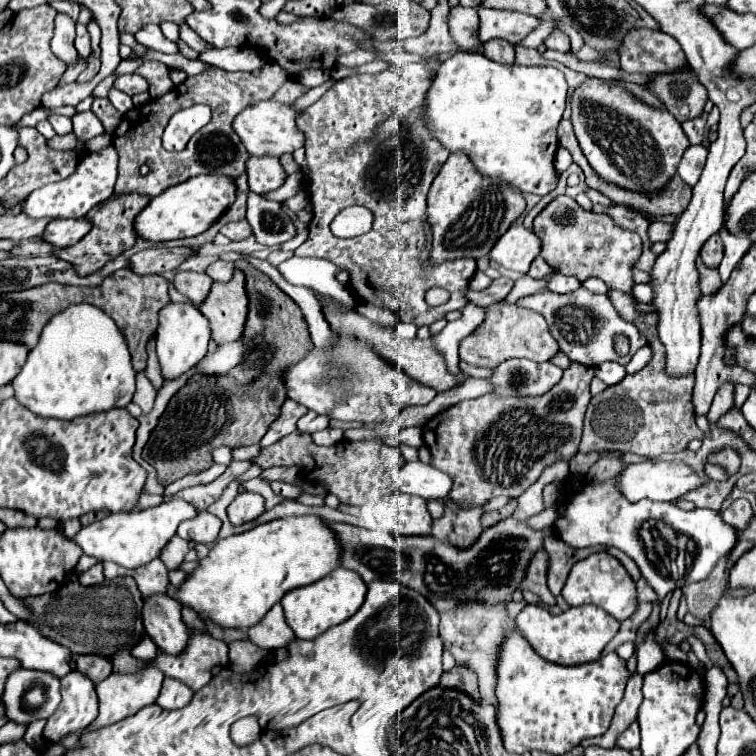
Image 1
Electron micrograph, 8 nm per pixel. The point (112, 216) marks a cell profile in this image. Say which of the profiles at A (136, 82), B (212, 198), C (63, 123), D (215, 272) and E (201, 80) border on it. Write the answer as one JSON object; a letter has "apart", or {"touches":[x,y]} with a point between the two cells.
{"A":"apart","B":{"touches":[135,218]},"C":"apart","D":"apart","E":{"touches":[132,194]}}

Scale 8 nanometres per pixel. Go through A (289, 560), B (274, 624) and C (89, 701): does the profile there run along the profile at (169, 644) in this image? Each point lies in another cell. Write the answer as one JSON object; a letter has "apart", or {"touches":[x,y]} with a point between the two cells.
{"A":{"touches":[178,601]},"B":"apart","C":"apart"}

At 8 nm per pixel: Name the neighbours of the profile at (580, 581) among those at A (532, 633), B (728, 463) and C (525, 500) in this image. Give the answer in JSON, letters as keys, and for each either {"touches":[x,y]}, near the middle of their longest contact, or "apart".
{"A":{"touches":[601,609]},"B":"apart","C":"apart"}

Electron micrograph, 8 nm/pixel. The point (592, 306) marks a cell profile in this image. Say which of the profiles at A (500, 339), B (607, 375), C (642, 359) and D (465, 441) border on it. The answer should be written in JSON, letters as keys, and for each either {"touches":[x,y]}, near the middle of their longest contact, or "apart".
{"A":{"touches":[544,322]},"B":{"touches":[610,360]},"C":{"touches":[634,353]},"D":{"touches":[582,363]}}

